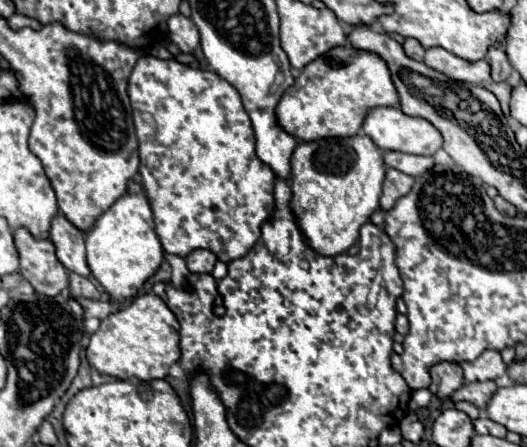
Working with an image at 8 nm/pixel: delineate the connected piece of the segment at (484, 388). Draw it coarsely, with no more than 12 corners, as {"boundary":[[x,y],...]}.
{"boundary":[[494,380],[464,384],[452,400],[466,400],[484,410],[496,392]]}

